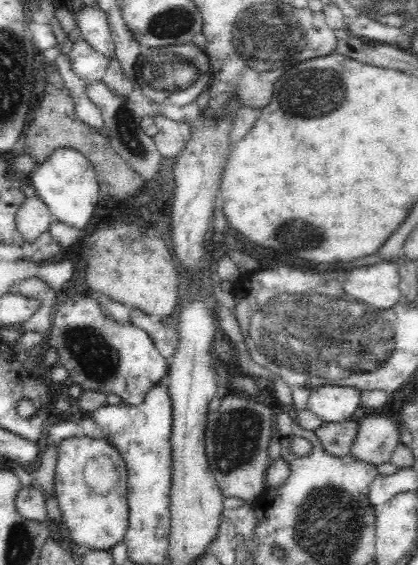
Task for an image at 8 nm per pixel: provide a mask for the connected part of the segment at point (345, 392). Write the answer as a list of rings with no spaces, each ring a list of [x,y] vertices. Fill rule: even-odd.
[[[322,385],[321,388],[314,389],[311,392],[308,409],[316,414],[323,423],[339,423],[346,419],[352,419],[355,410],[361,407],[362,392],[357,388],[334,386],[334,385]]]

